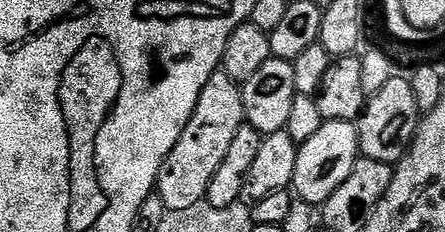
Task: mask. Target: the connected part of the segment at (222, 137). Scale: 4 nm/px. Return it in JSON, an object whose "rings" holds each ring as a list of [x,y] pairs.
{"rings":[[[214,72],[212,78],[208,78],[208,86],[200,90],[200,102],[196,102],[196,110],[192,110],[188,126],[184,126],[176,146],[172,146],[168,158],[164,158],[160,166],[156,195],[172,208],[194,206],[198,196],[208,194],[208,182],[212,182],[212,174],[216,174],[220,162],[224,162],[232,137],[245,119],[241,87],[228,78],[226,72]]]}

